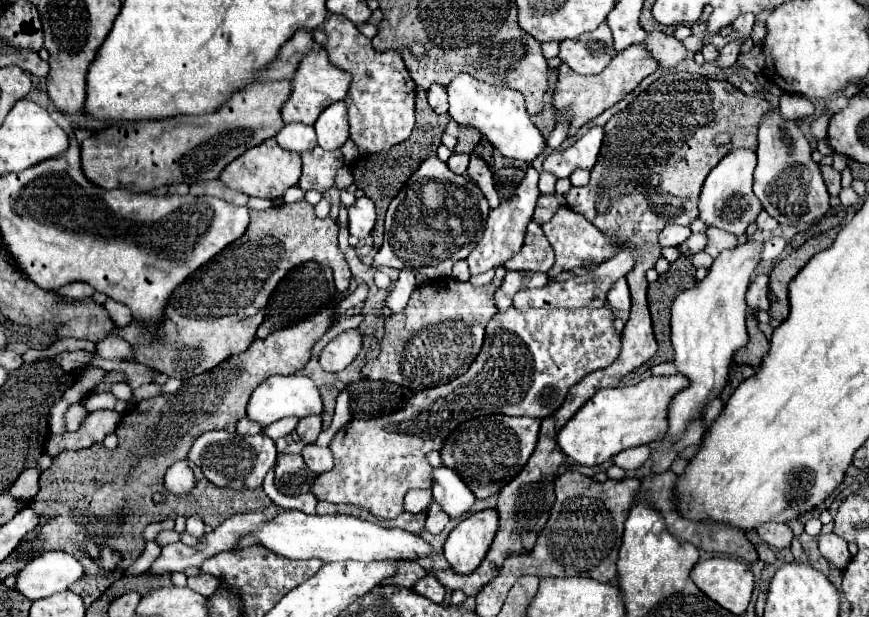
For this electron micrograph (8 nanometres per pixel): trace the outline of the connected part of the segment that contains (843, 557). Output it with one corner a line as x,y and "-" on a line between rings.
822,533
820,539
818,539
818,549
838,569
844,569
848,565
848,561
850,561
846,541
842,537
838,537
836,533

